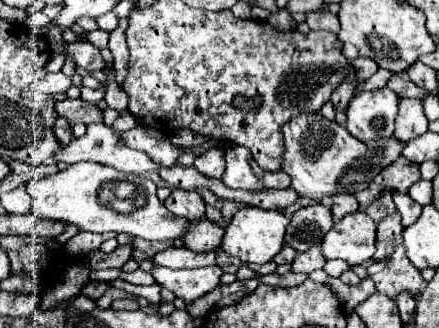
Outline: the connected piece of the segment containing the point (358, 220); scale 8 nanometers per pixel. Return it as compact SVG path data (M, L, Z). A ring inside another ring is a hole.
M363 211L345 215L325 233L323 255L327 259L343 259L349 265L363 265L375 253L375 229L375 221Z

